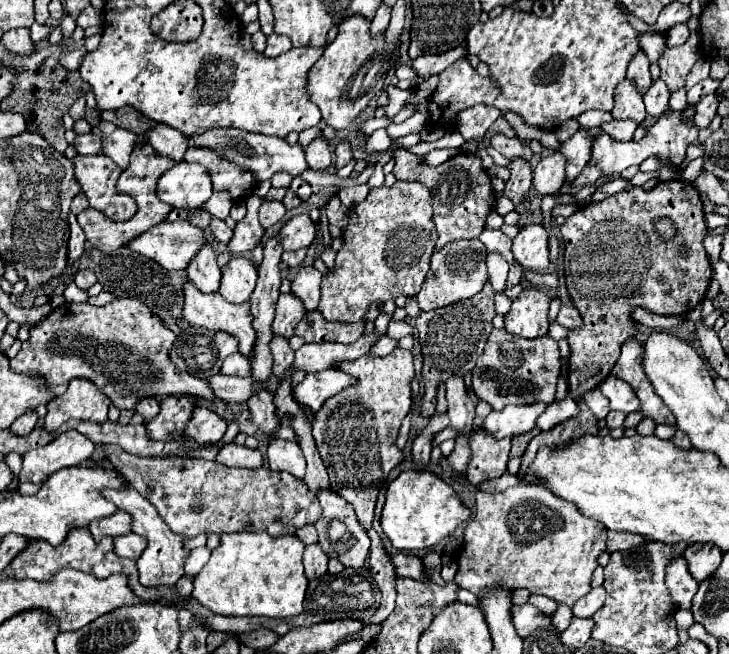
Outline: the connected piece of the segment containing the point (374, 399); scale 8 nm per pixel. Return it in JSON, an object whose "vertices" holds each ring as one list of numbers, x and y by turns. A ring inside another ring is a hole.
{"vertices":[[396,347,386,357,362,355,356,361,338,363,336,367,358,377,358,385,348,387,348,391,340,391,340,395,334,395,322,405,322,409,316,413,312,435,330,473,334,491,354,505,360,525,370,529,378,491,388,473,404,459,404,453,394,447,394,439,400,429,400,421,406,417,412,405,410,385,416,377,412,353]]}

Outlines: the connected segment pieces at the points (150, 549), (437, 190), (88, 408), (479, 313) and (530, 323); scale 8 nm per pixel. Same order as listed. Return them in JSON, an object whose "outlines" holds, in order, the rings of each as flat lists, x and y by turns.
{"outlines":[[[108,489,104,491,104,497,110,499,112,503,116,503,118,509,124,509,126,513,130,513,134,517,134,527,132,531,146,537,148,539,148,547,144,549,144,553,140,555,140,559,136,561,138,565,138,573,140,573,140,583,144,587,160,587,160,585,174,585,182,575,184,575,184,561,188,557,188,551,184,549,184,537,176,535,158,515,156,507,152,503,148,503,148,499,144,499,136,489,126,489,126,491,114,491]],[[398,149,394,153,394,175,400,181,420,181,430,189,432,195,432,209,434,209,434,225,438,231,436,249,444,247,456,239,476,239,484,231,484,219,492,211,492,189,490,189,490,175,482,167,480,157,474,153,460,153,450,157,448,161,432,167,424,163,420,155,414,155,406,149]],[[72,379,68,391,48,403,44,429,48,433,54,433,70,419,104,423,108,421,108,407,108,397,96,391,92,383,86,379]],[[490,283,484,285,484,289,468,299,454,305,448,305,444,309,436,309,430,313,420,313,416,319,416,331,418,341,422,345,422,383,424,383,424,397,422,397,422,415,432,417,436,409,436,391,440,383,446,383,450,377,466,377,474,365,478,355,484,351,484,343,490,335,492,319,496,315,494,311,494,295]],[[526,287,524,293,514,299,512,309,506,313,506,325,504,329,510,335,518,337,542,337,548,333,548,303,550,295]]]}

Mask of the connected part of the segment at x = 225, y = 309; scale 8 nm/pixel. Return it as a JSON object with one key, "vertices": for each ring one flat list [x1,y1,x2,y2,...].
{"vertices":[[186,283,186,287,184,287,184,317,188,323,194,323,198,327,206,327,210,331,224,331,224,333,234,335,238,339,238,351,246,357,254,355,256,331,252,327,252,313,250,313,248,303,234,305,234,303,228,303,220,293,204,295,192,283]]}

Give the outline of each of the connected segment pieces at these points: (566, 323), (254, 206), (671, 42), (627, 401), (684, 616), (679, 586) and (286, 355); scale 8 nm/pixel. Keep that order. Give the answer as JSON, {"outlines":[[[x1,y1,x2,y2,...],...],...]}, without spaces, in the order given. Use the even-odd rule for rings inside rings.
{"outlines":[[[562,305,562,309,560,309,560,313,558,313,558,319,556,319,556,321,558,321,562,327,566,327,568,331,578,329,578,327,582,327,582,325,584,325,580,311,578,311,576,307,572,307,572,305]],[[258,195,246,199,248,213,246,213,246,217,244,217,240,223,236,223,234,235,232,235,232,239,228,241,228,251,232,251,232,253,250,251,250,249,254,249,254,245,262,239,264,229,262,229,262,225,258,223,258,207,260,207,260,203,262,203,262,199,260,199]],[[678,23,678,25,674,25,674,27,668,31,666,43,668,43,668,47,678,47,678,45,686,43,688,35,690,35,688,25,686,25,686,23]],[[608,375,598,389,610,399,612,409,618,409,624,413,632,413,638,409,638,403,634,397,636,393,632,391,632,387,628,387,624,381,616,379,614,375]],[[678,610,674,615,674,619,678,630,687,630,694,623,691,610]],[[682,553,674,555,666,565,666,587,678,609,692,609,692,599,698,591,698,583,688,573]],[[274,335,272,341,270,341,270,351,274,355,272,373,282,375,284,371,288,371,288,367,292,365,292,359,294,359,294,351,292,351,288,339,280,337,280,335]]]}

